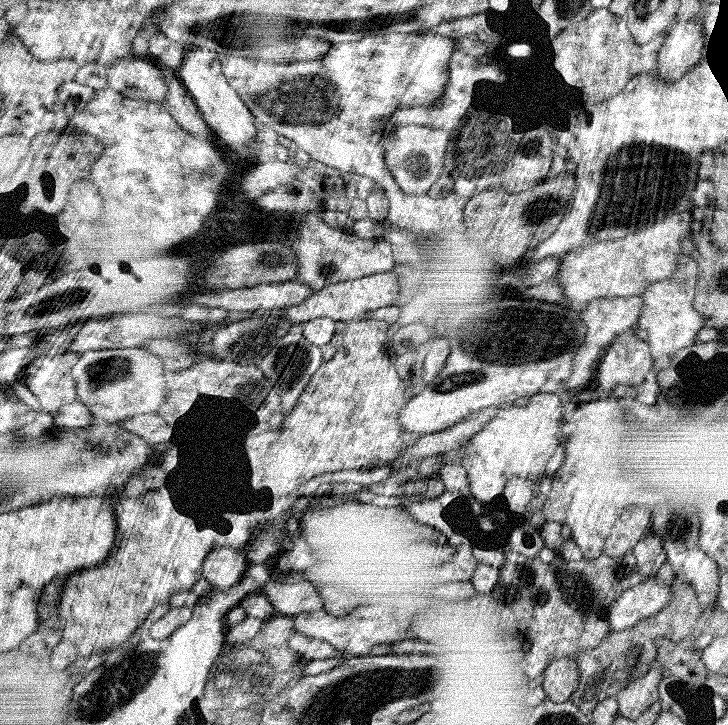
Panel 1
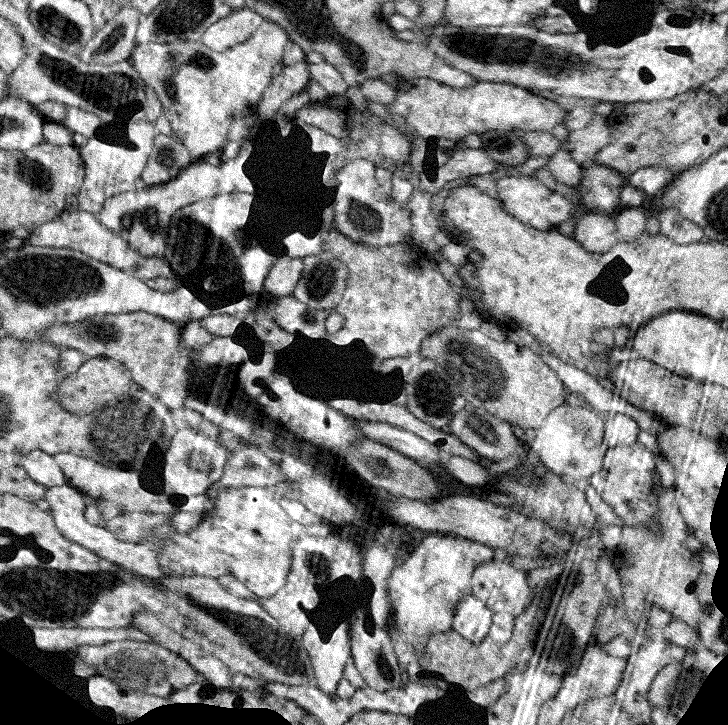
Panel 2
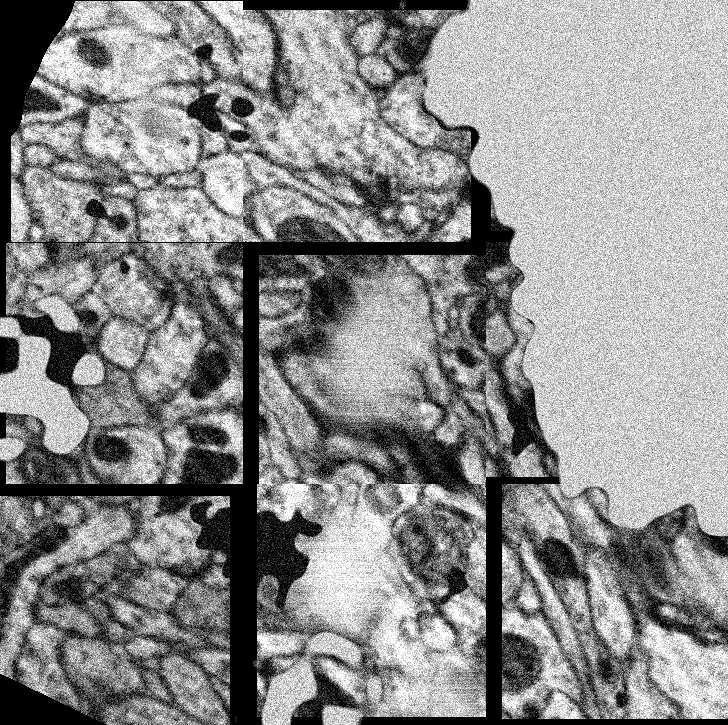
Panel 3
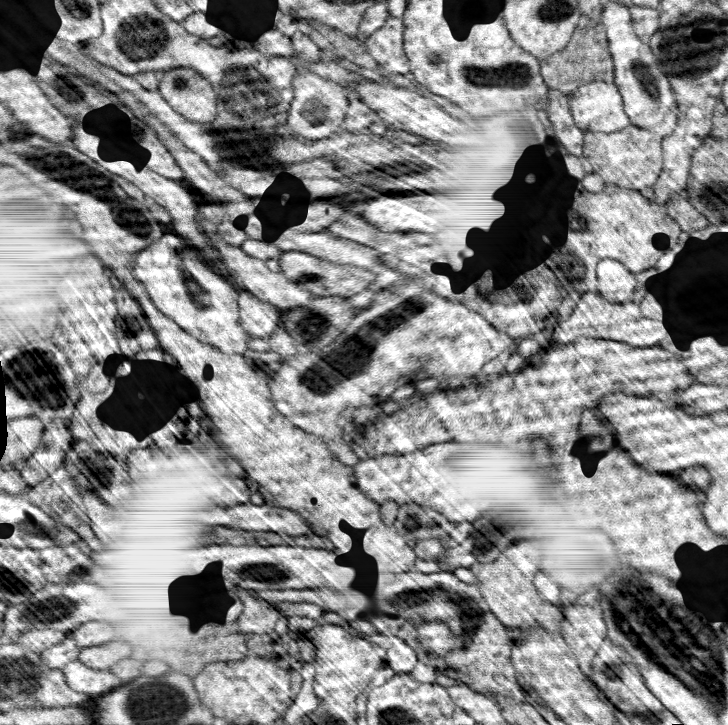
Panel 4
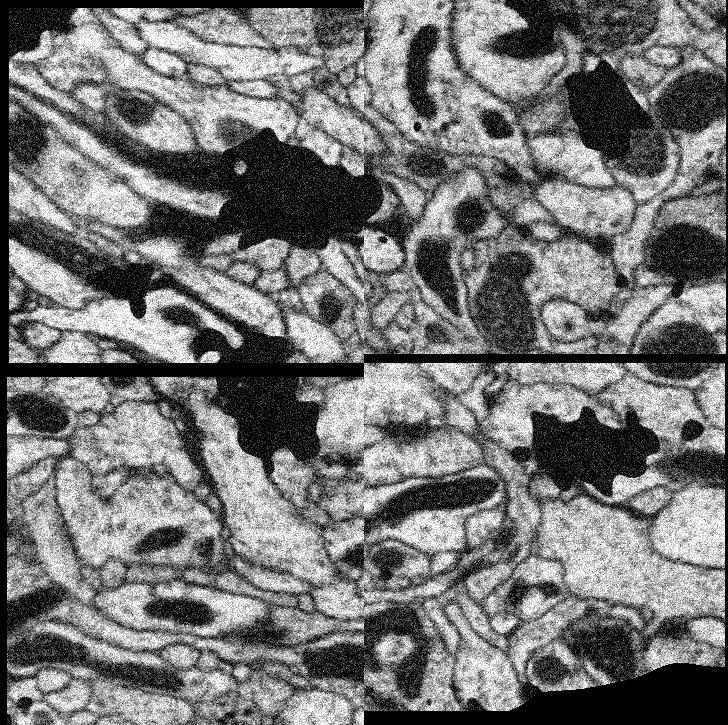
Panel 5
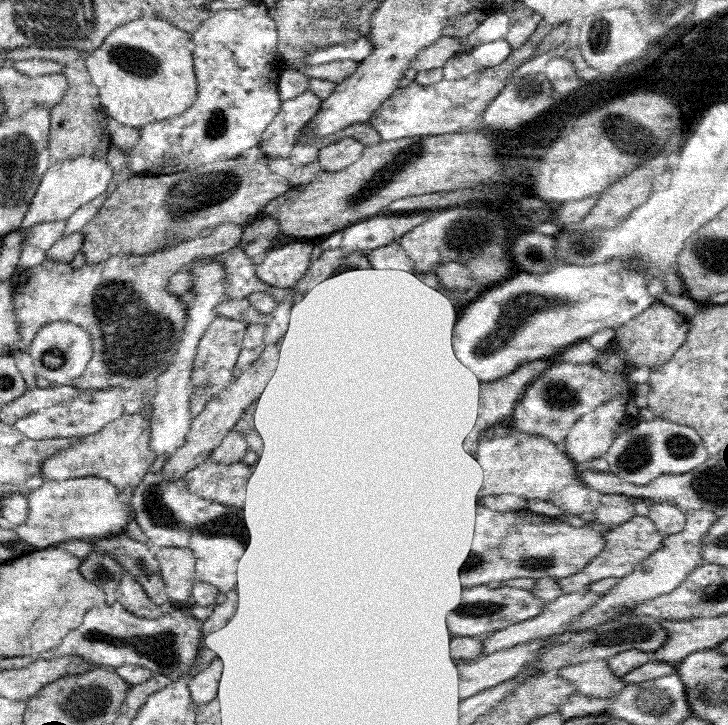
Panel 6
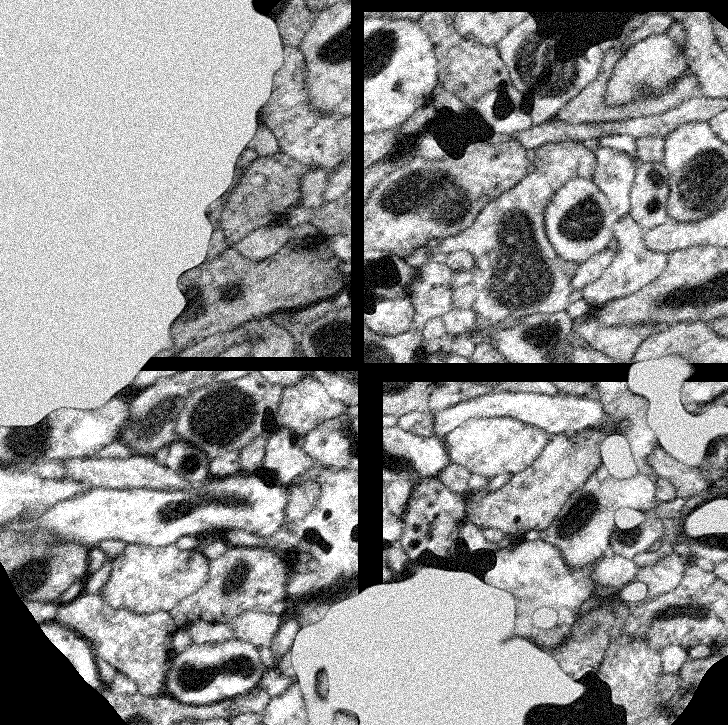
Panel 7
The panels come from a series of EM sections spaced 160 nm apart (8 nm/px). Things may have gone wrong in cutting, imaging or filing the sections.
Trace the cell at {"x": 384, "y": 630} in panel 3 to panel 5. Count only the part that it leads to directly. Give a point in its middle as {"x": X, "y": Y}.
{"x": 251, "y": 63}

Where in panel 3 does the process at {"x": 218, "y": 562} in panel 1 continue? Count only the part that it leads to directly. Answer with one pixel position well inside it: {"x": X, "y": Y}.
{"x": 375, "y": 69}

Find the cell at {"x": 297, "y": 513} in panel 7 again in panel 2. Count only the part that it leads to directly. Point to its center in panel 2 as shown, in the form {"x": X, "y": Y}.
{"x": 282, "y": 278}

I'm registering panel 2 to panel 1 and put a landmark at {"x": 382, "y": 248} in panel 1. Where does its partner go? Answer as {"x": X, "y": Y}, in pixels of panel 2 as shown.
{"x": 278, "y": 417}

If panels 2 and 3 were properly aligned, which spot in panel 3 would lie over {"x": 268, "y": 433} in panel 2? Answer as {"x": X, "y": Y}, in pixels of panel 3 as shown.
{"x": 378, "y": 449}

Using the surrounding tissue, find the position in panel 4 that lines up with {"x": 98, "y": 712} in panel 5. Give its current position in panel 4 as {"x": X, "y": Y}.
{"x": 148, "y": 665}

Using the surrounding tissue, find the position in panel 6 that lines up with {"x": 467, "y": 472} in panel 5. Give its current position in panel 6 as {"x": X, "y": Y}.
{"x": 190, "y": 502}

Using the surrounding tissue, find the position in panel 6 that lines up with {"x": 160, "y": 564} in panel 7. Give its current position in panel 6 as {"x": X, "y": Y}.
{"x": 634, "y": 335}

